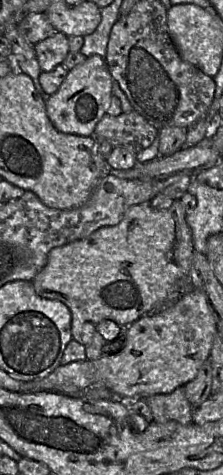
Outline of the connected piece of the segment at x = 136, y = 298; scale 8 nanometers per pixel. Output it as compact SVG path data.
M174 200L173 204L165 211L153 209L150 203L142 203L130 207L124 214L123 219L117 225L101 227L84 239L75 240L51 249L48 254L46 265L31 282L34 286L35 292L39 296L46 299L58 300L69 308L71 312L72 339L84 346L87 346L91 343L97 326L103 321L112 321L118 326L128 327L143 315L152 312L161 312L174 304L181 296L181 294L179 294L179 288L182 282L189 282L191 261L194 251L192 233L186 222L186 213L181 200Z

